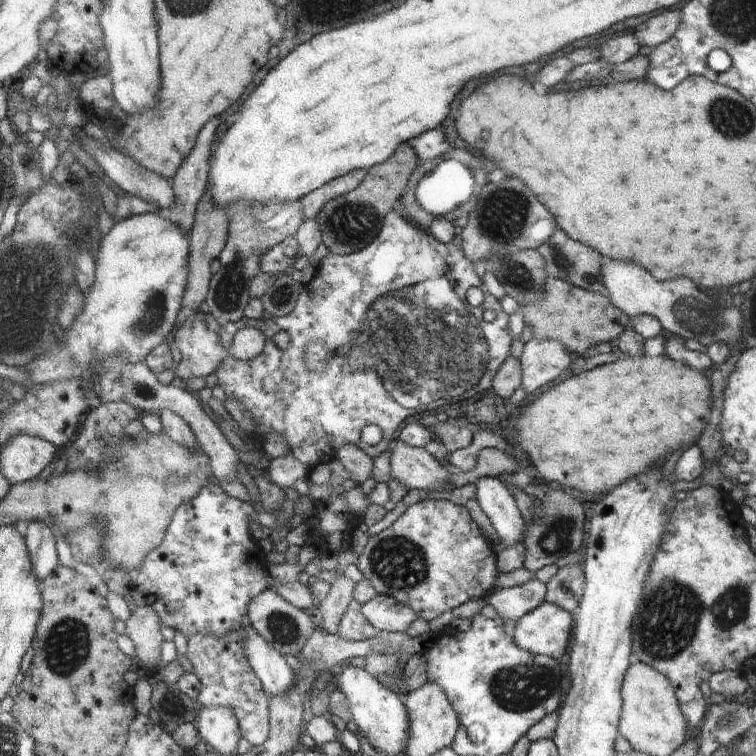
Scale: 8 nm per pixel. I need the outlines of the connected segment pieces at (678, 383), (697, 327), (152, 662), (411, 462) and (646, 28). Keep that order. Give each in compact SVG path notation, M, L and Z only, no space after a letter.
M627 357L569 374L530 396L520 404L520 416L514 428L506 433L508 440L528 455L539 481L554 486L562 484L592 494L606 494L628 479L662 464L678 448L692 444L708 424L710 404L710 381L700 370L670 357Z
M601 256L604 284L608 288L608 298L616 306L627 313L629 318L638 315L654 316L664 330L684 339L701 342L708 348L714 342L738 346L736 340L742 338L742 314L738 308L722 308L716 300L710 300L702 294L690 280L657 281L645 268L634 262L612 260Z
M140 606L126 623L126 634L137 651L139 668L160 672L163 667L162 617L152 606Z
M402 440L394 442L391 452L390 476L404 484L407 490L440 490L448 484L453 469L442 468L426 449Z
M668 10L648 18L633 29L636 40L640 40L640 45L654 48L666 40L670 40L675 32L680 28L680 10Z

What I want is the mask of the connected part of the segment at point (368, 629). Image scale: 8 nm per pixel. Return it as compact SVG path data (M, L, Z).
M352 600L342 616L337 634L347 641L363 641L374 638L379 633L362 614L362 605Z

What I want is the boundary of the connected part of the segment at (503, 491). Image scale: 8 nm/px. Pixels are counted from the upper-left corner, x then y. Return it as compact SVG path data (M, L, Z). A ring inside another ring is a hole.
M484 476L475 485L475 498L500 536L501 547L516 546L524 534L524 519L512 492L496 476Z

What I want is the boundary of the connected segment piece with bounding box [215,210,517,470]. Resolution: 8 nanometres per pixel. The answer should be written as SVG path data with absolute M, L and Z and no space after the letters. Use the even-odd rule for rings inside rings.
M400 210L392 211L387 215L387 220L383 223L383 231L380 232L378 238L368 244L367 247L364 247L362 251L347 255L335 255L329 252L324 256L320 261L320 265L316 267L312 279L309 283L303 284L294 310L290 314L282 317L269 316L262 319L249 319L243 316L236 322L221 324L221 328L218 328L218 336L220 336L220 342L227 349L230 348L236 332L246 327L260 330L265 336L265 344L264 350L252 360L238 360L232 354L228 354L215 370L217 385L224 390L225 398L234 398L234 400L240 400L242 404L246 405L246 410L252 414L254 424L256 424L254 426L256 436L266 437L272 432L284 436L284 440L288 442L288 446L295 453L295 457L309 470L336 458L340 447L347 446L349 443L360 444L360 432L368 424L380 426L382 440L380 440L378 446L364 446L362 444L361 449L368 453L370 458L376 459L388 448L388 444L390 444L390 440L394 436L394 430L413 413L445 412L451 404L460 404L462 400L472 400L472 396L478 396L480 392L493 392L494 386L492 386L492 382L494 382L494 376L496 376L498 368L502 366L502 362L506 358L512 356L512 352L516 352L517 338L512 338L510 332L508 332L508 318L510 316L502 310L502 306L500 306L500 302L496 300L496 297L492 296L485 288L480 289L482 282L480 282L478 274L474 272L470 261L467 259L466 253L462 252L460 245L453 242L444 244L443 241L436 240L436 237L432 236L430 232L422 232L422 230L414 228L411 222L404 220ZM280 330L288 332L288 336L290 336L288 348L284 348L284 350L280 349L280 346L277 346L276 342L274 342L274 336ZM316 340L320 340L324 346L330 348L328 352L332 353L332 358L324 364L322 370L310 370L304 360L304 352L306 352L308 344L312 344Z

